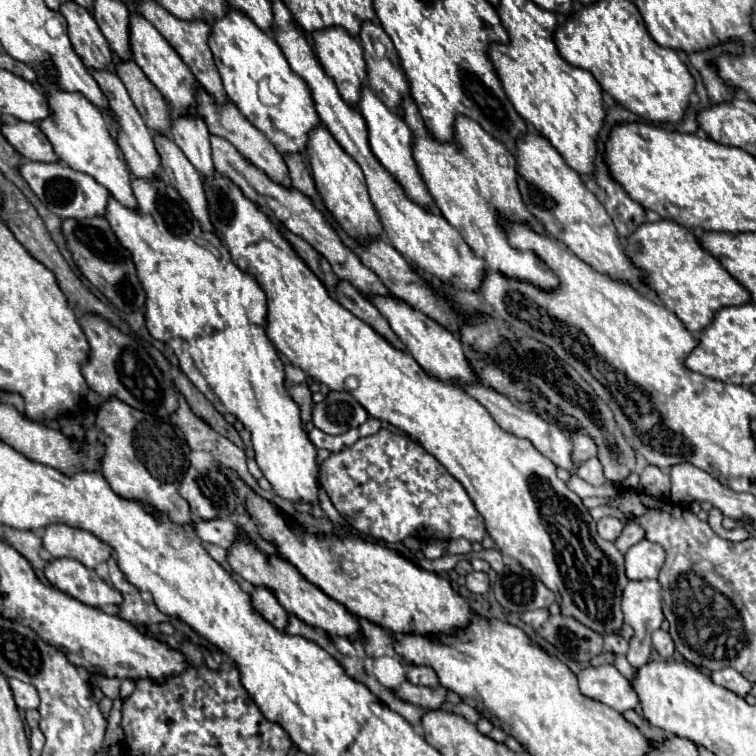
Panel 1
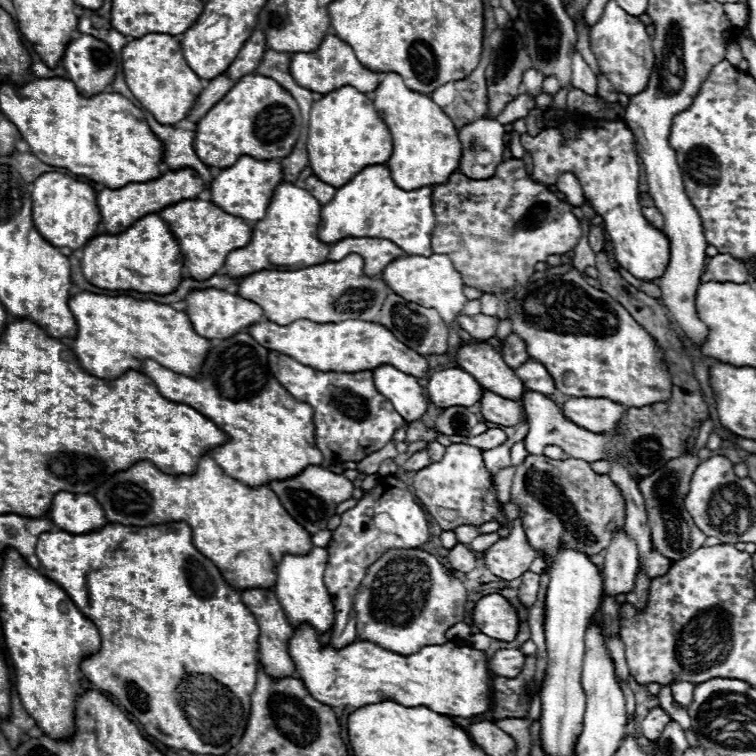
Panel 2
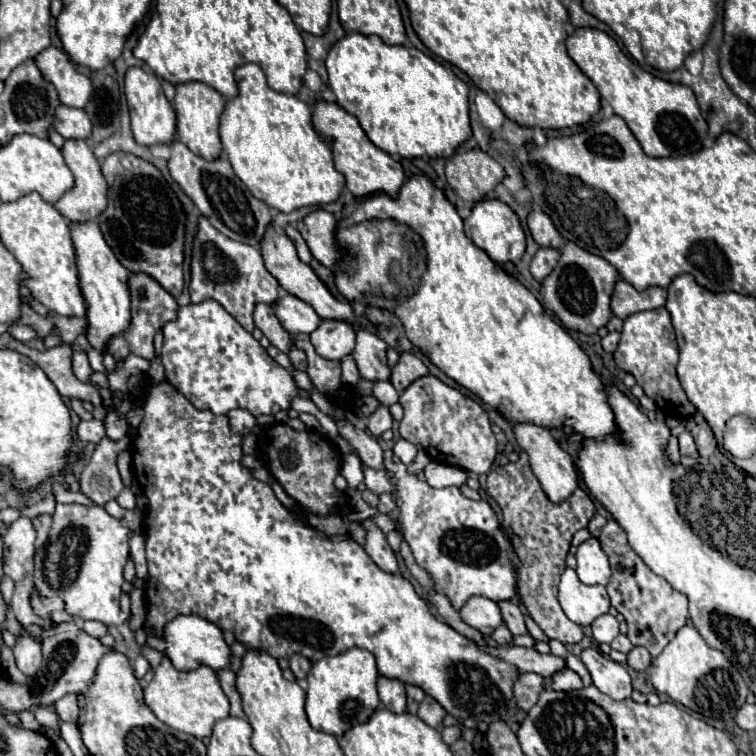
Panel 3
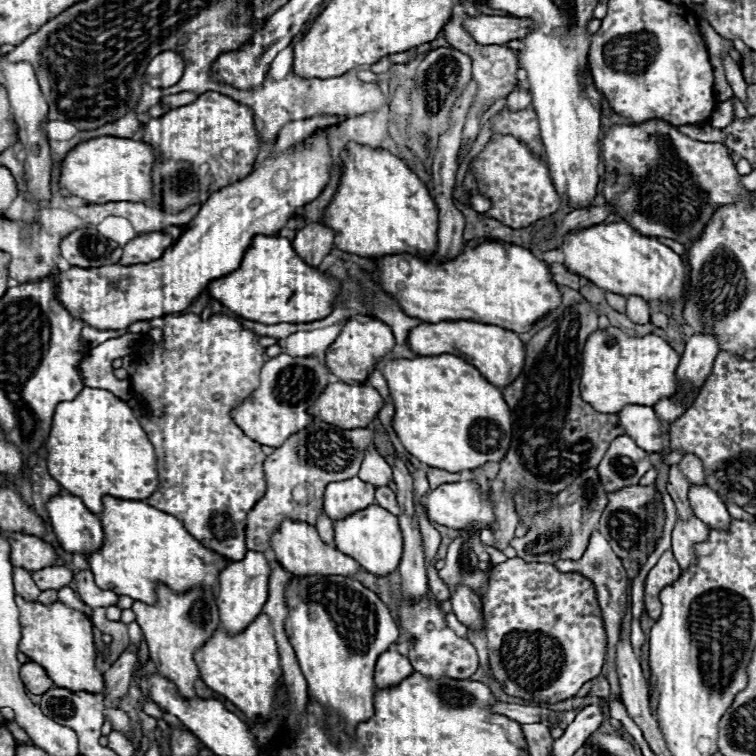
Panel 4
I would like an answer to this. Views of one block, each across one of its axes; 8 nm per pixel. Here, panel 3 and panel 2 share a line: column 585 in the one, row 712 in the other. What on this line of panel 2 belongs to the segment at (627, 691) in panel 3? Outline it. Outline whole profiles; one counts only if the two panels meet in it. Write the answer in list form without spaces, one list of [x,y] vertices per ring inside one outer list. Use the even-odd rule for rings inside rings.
[[[652,708],[646,718],[640,722],[642,734],[650,740],[656,742],[656,738],[660,738],[660,734],[664,732],[664,726],[670,722],[670,716],[662,710],[662,708]]]

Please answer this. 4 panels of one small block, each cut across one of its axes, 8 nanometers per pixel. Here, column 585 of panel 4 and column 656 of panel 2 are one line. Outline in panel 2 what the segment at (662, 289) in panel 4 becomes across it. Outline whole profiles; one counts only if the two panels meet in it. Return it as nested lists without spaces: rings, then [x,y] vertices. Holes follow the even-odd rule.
[[[578,116],[578,136],[564,140],[560,128],[546,128],[536,136],[522,134],[520,144],[532,154],[532,180],[552,186],[562,172],[576,174],[584,196],[598,216],[604,218],[604,230],[614,246],[616,262],[640,280],[660,278],[668,266],[670,244],[664,232],[654,228],[644,216],[638,194],[640,160],[634,150],[634,134],[622,120],[594,120]]]

